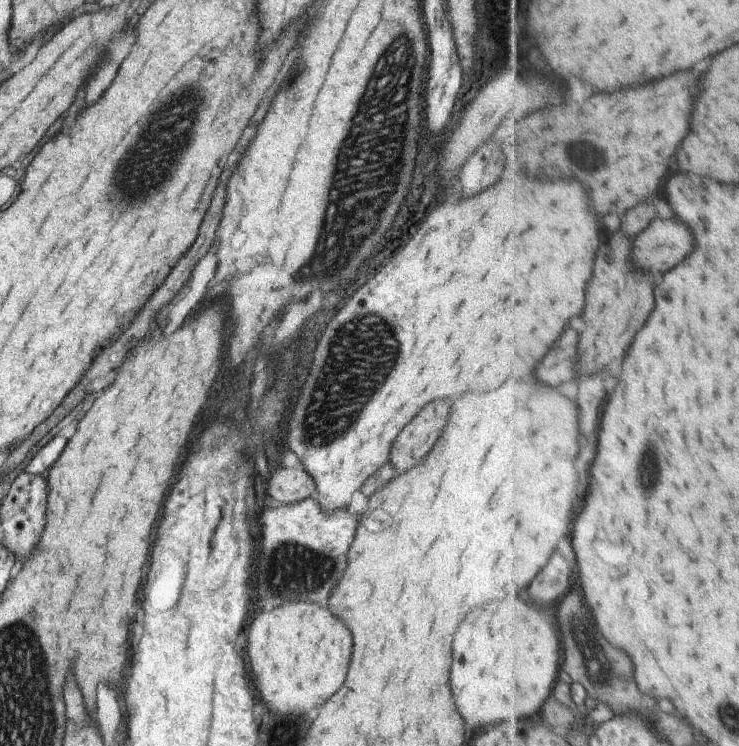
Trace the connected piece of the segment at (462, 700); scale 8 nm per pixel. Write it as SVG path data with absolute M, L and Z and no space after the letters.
M521 596L521 600L509 598L473 610L459 624L451 646L449 688L455 710L469 730L519 722L542 712L556 688L564 661L565 646L555 613L552 605L541 610Z

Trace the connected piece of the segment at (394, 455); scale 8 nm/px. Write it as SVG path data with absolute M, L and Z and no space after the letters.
M439 400L433 404L427 404L403 432L399 432L397 440L393 442L391 452L391 464L399 474L413 468L435 444L435 440L441 434L441 428L445 426L449 414L449 404Z

